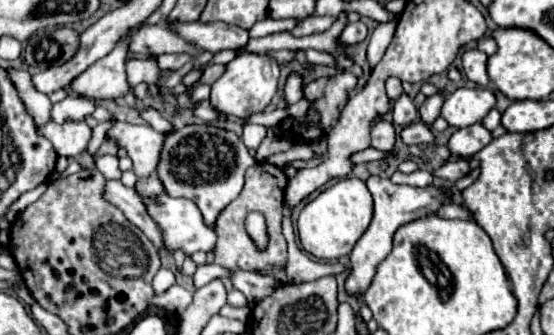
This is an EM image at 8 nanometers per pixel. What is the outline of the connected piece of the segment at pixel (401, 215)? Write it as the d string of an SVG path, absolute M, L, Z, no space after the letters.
M372 176L366 180L366 186L370 190L370 194L374 196L374 216L372 222L368 226L368 230L360 236L360 240L356 242L354 250L350 252L350 268L348 268L348 278L346 278L346 292L348 296L358 298L360 294L364 294L376 274L378 264L390 254L392 250L392 236L396 232L398 226L412 222L420 216L426 216L428 212L436 212L440 206L444 204L452 204L452 190L444 190L442 186L436 184L428 184L424 188L418 186L398 186L390 180Z

